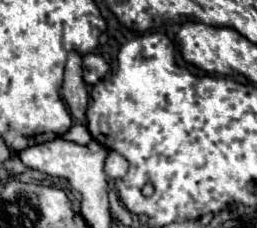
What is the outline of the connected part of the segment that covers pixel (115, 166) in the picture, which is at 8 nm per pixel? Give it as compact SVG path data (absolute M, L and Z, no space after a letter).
M112 151L112 153L106 157L106 167L104 167L104 171L106 171L106 175L108 175L112 181L114 181L114 179L120 179L120 177L124 177L126 171L128 171L128 161L126 161L120 153Z

